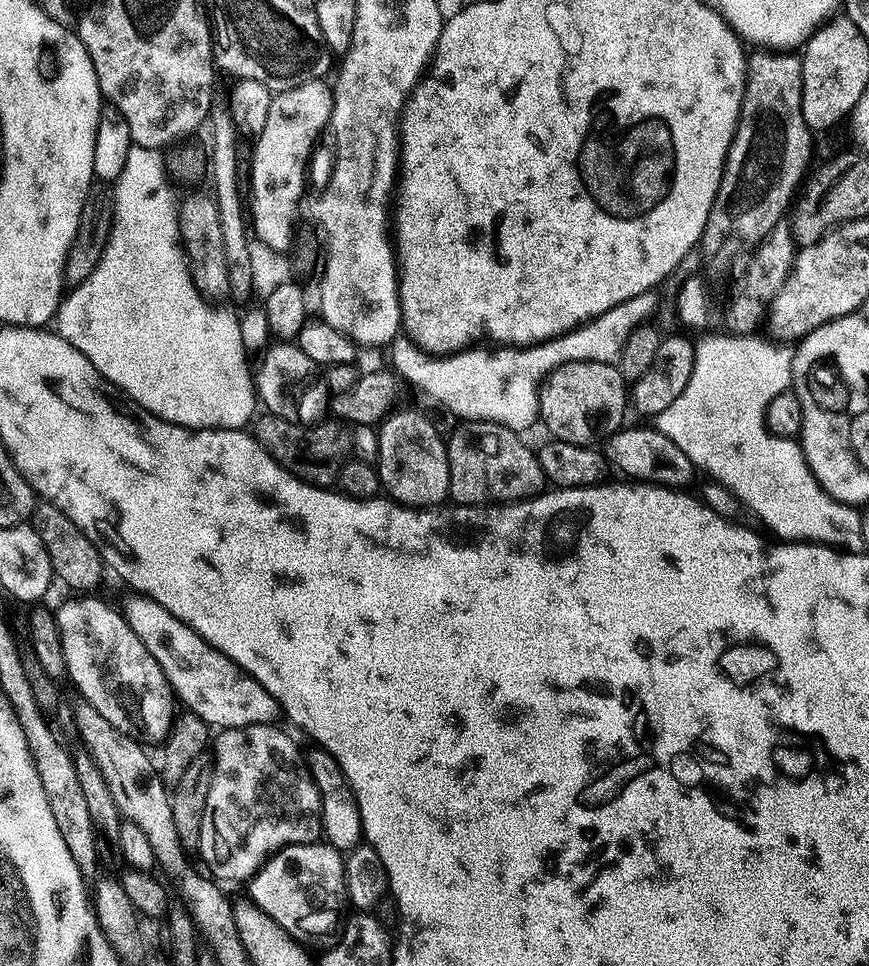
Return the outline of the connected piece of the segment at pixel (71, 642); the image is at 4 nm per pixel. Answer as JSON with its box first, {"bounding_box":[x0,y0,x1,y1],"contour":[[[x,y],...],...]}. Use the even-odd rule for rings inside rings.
{"bounding_box":[55,594,178,745],"contour":[[[80,594],[75,598],[68,598],[63,605],[55,609],[58,630],[62,638],[64,661],[68,667],[67,679],[72,680],[73,686],[84,695],[81,697],[87,703],[92,704],[94,710],[98,710],[98,714],[102,714],[102,718],[110,722],[110,726],[128,732],[133,724],[136,727],[135,735],[145,745],[163,745],[178,720],[178,711],[176,712],[178,697],[173,692],[162,666],[158,666],[150,650],[142,646],[138,634],[134,634],[134,630],[130,630],[130,626],[124,621],[123,611],[116,609],[115,612],[106,601],[95,600],[94,597],[95,595],[92,594]],[[124,696],[132,696],[132,704],[136,707],[136,717],[133,720],[131,714],[128,713],[127,706],[124,705]]]}

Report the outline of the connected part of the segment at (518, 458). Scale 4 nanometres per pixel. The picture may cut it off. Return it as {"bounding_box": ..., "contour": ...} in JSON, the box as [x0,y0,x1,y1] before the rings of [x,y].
{"bounding_box":[447,421,546,506],"contour":[[[471,421],[447,437],[449,497],[460,506],[511,504],[545,491],[546,479],[537,453],[523,444],[521,433],[488,421]]]}

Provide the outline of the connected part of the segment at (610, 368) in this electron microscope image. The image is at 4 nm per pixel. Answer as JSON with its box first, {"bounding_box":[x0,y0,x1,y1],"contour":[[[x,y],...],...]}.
{"bounding_box":[538,362,630,445],"contour":[[[566,362],[548,373],[543,384],[538,388],[539,419],[552,431],[551,435],[557,440],[565,440],[576,445],[591,445],[594,441],[603,441],[620,431],[624,420],[624,407],[630,404],[630,392],[626,387],[623,375],[616,364],[602,362]]]}

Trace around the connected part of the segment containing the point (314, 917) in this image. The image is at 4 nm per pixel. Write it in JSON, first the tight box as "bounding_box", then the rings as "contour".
{"bounding_box":[247,842,350,940],"contour":[[[327,842],[291,844],[279,848],[247,881],[247,895],[296,940],[324,940],[345,923],[350,908],[344,868],[345,857],[340,849]]]}

